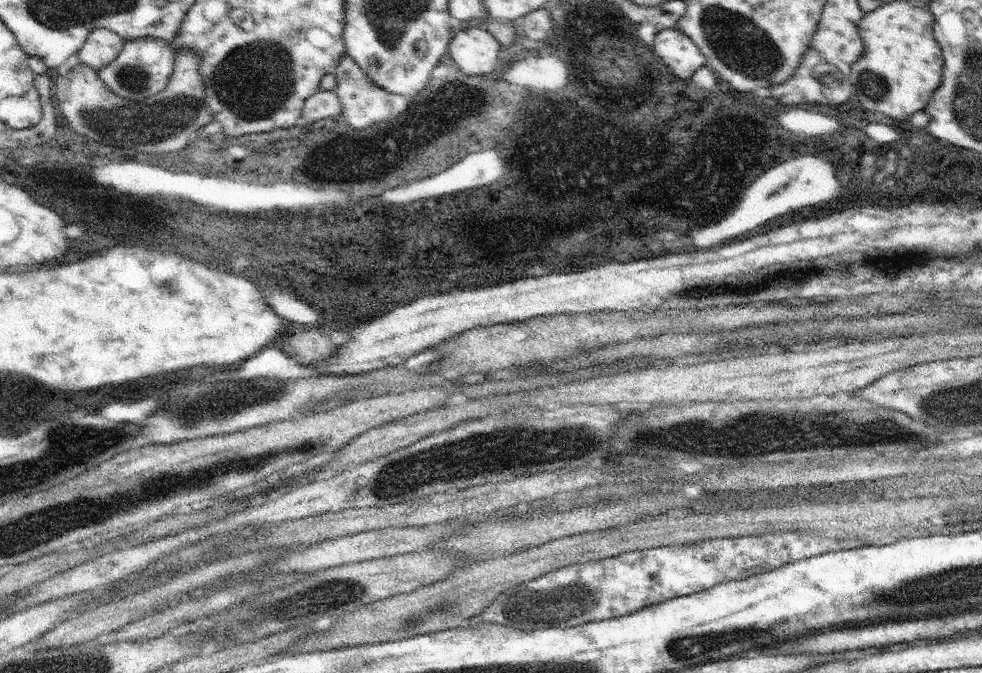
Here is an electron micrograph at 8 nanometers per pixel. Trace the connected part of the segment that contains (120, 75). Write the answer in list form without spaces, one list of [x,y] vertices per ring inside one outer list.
[[[138,38],[125,41],[118,56],[102,66],[98,76],[114,94],[129,101],[141,101],[162,92],[174,72],[177,50],[171,41],[162,38]]]

